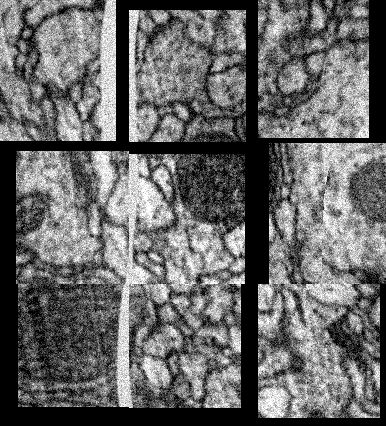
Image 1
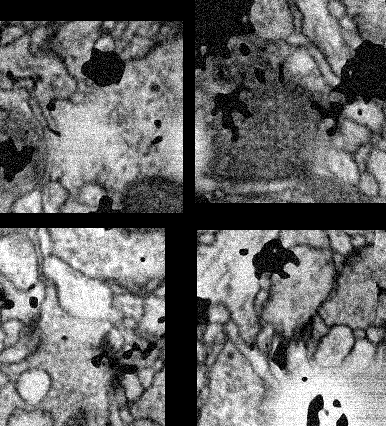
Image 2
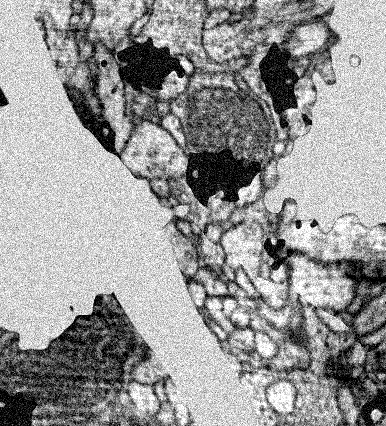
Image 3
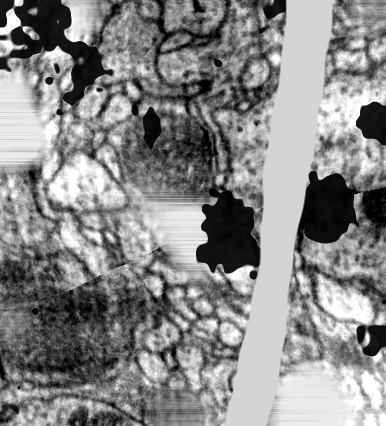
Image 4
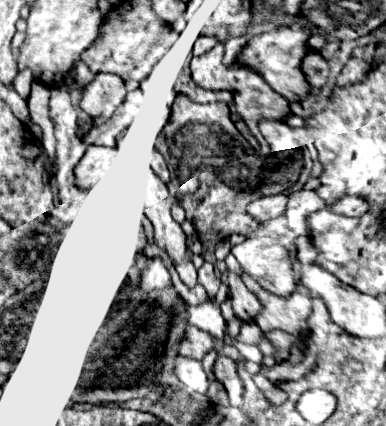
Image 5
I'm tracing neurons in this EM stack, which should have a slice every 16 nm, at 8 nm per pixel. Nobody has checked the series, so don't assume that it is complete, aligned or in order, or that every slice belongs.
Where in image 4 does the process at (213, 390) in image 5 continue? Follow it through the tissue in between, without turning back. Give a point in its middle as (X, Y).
(179, 383)

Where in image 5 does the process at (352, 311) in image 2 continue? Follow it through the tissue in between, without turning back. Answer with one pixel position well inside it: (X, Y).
(140, 45)

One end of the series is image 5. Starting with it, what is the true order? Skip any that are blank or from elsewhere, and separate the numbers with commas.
5, 2, 1, 3, 4

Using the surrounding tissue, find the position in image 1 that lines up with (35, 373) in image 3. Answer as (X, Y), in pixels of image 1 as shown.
(33, 349)

